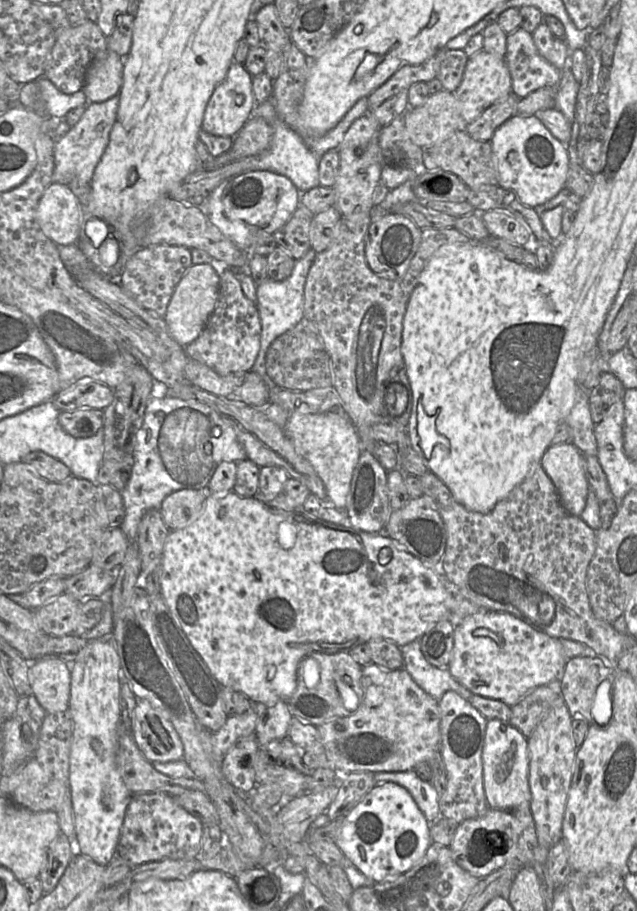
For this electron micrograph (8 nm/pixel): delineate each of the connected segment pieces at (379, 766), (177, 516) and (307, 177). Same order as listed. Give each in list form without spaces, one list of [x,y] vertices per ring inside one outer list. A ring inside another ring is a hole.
[[[374,663],[362,667],[364,695],[357,711],[317,727],[331,768],[340,775],[352,772],[412,771],[418,763],[428,762],[440,754],[441,715],[438,700],[419,687],[404,668],[387,670]]]
[[[208,487],[182,489],[165,497],[159,512],[168,529],[182,529],[194,522],[200,515],[210,493]]]
[[[272,95],[265,102],[255,106],[254,115],[265,119],[272,126],[273,137],[271,145],[268,150],[261,154],[228,163],[230,174],[235,176],[256,170],[274,172],[289,178],[301,193],[319,186],[319,158],[306,146],[304,140],[279,118],[273,104]]]

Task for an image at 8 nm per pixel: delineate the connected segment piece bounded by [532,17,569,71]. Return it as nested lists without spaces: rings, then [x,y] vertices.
[[[545,17],[544,22],[542,22],[532,33],[532,37],[539,54],[545,60],[547,60],[550,64],[552,64],[560,71],[567,67],[569,48],[565,42],[565,38],[560,39],[553,35],[552,31],[545,23]]]

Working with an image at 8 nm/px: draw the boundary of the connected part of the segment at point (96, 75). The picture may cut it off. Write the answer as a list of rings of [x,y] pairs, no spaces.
[[[107,51],[90,65],[83,91],[88,103],[103,102],[118,96],[123,81],[123,58]]]

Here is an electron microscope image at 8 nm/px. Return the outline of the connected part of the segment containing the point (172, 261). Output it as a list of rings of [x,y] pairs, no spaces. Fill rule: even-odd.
[[[167,244],[146,246],[129,257],[119,284],[141,307],[164,317],[176,286],[192,265],[191,249],[187,247]]]

